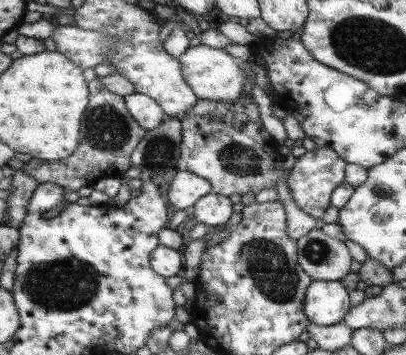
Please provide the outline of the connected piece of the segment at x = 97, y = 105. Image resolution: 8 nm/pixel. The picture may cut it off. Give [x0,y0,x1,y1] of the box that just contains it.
[23,77,146,191]

